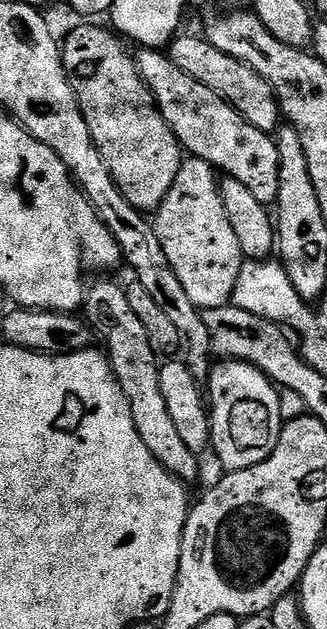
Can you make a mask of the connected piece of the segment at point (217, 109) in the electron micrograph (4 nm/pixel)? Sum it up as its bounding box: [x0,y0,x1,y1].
[134,47,280,205]

